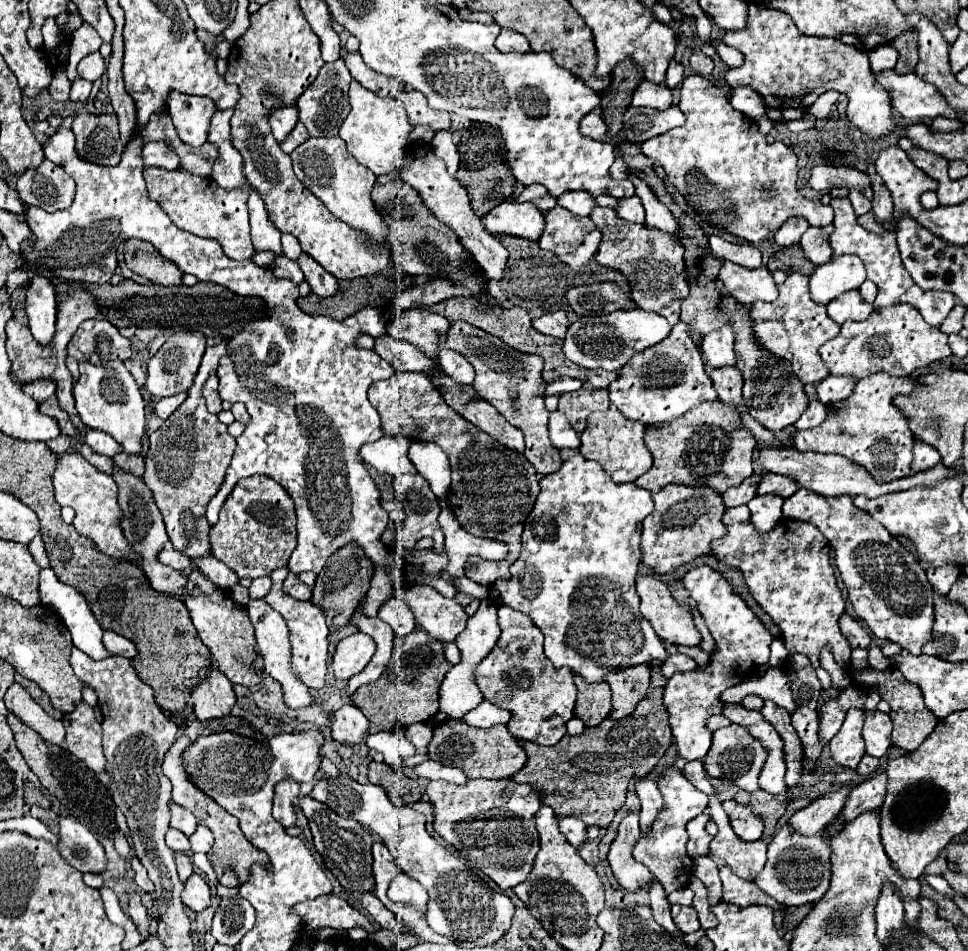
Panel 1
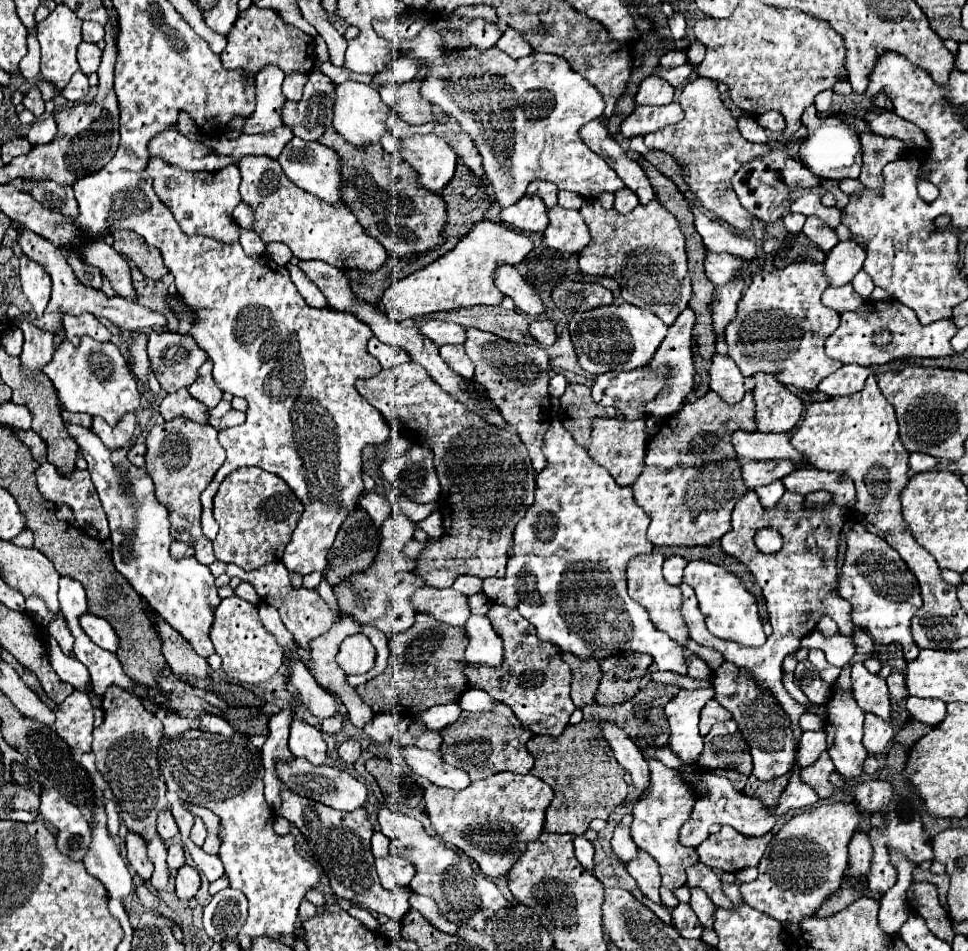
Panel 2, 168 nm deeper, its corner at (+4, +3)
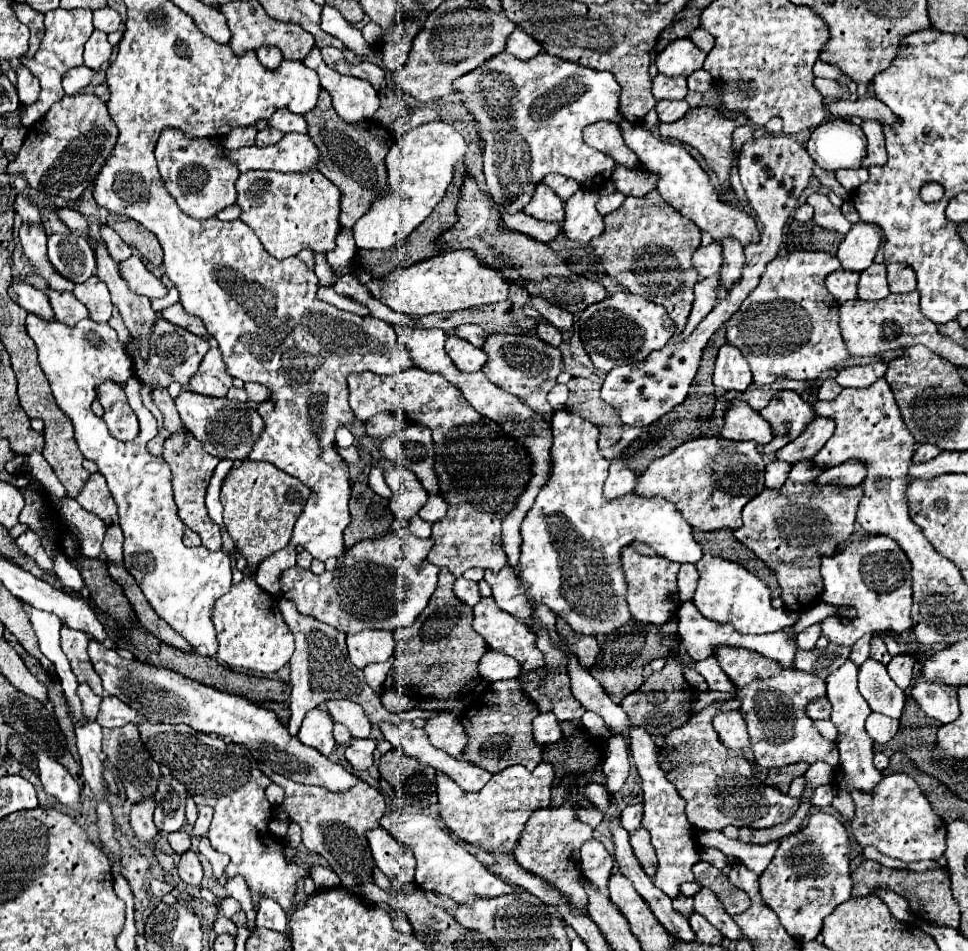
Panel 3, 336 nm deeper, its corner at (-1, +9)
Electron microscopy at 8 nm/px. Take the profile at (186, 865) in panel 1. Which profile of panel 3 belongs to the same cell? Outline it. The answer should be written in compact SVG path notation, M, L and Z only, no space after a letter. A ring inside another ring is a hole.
M176 831L176 833L170 833L168 835L168 843L172 845L172 849L182 855L184 851L190 849L190 835L186 831Z

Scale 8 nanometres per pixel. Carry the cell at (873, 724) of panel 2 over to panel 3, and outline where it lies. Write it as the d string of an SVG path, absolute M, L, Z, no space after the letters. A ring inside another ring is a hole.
M870 713L866 719L866 731L876 743L888 743L896 735L898 727L900 723L896 719L890 719L882 713Z

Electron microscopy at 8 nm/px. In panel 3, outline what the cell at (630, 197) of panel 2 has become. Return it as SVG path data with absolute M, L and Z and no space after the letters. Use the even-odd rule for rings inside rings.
M616 165L614 173L612 173L612 181L616 185L616 189L624 195L632 195L632 197L644 197L646 193L656 189L656 173L644 169L644 167L624 167L624 165Z

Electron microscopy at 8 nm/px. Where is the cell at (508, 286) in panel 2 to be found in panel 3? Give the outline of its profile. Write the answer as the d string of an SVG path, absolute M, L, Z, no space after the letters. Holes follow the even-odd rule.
M532 297L532 303L534 303L534 309L544 317L548 319L548 323L552 323L554 327L558 327L560 331L568 331L572 329L572 313L560 309L560 307L554 307L550 305L548 301L540 299L540 297Z

